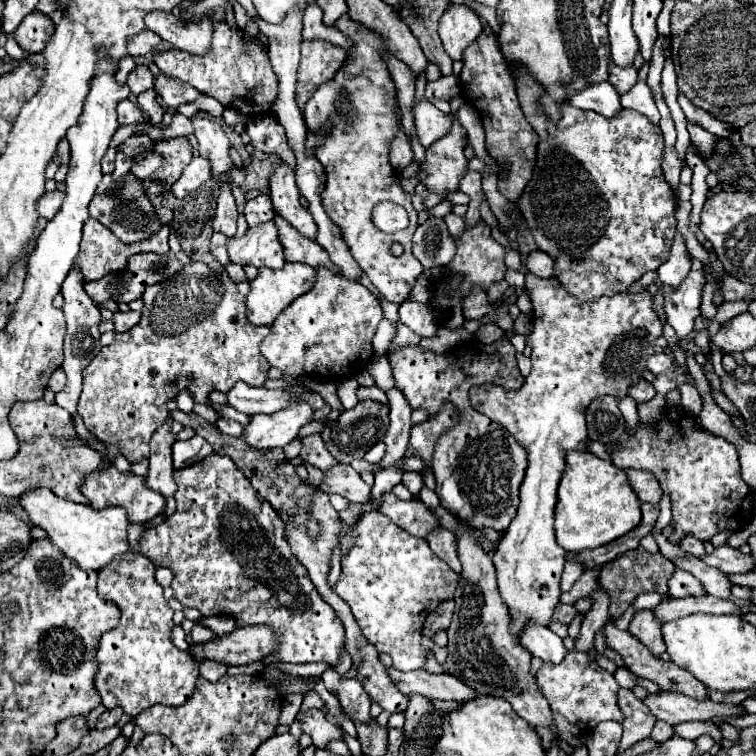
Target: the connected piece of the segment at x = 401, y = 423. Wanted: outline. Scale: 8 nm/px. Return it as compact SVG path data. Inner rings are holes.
M396 388L388 390L388 400L390 400L390 426L382 442L386 444L386 454L378 462L378 468L390 468L394 462L398 462L406 448L408 448L408 438L410 438L410 414L412 408L406 404L406 398L400 396Z

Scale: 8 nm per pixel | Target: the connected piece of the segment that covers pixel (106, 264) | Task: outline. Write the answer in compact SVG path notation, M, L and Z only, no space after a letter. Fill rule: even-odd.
M88 218L84 222L84 230L82 230L82 242L80 242L80 252L76 258L78 270L82 272L86 282L94 282L100 280L108 274L120 274L128 268L128 258L134 254L144 254L144 252L156 252L156 254L166 254L166 244L168 244L168 228L162 226L158 232L154 232L152 236L140 240L140 242L132 242L132 244L124 244L122 240L118 240L114 236L114 232L110 232L106 226L102 226L98 220Z

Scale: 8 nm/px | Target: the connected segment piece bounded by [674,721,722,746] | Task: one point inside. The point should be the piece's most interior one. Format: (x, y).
(689, 730)

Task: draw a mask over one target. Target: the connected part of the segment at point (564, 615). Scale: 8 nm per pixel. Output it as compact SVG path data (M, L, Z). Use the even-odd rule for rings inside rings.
M559 604L554 611L552 620L569 625L578 614L579 612L572 605Z

